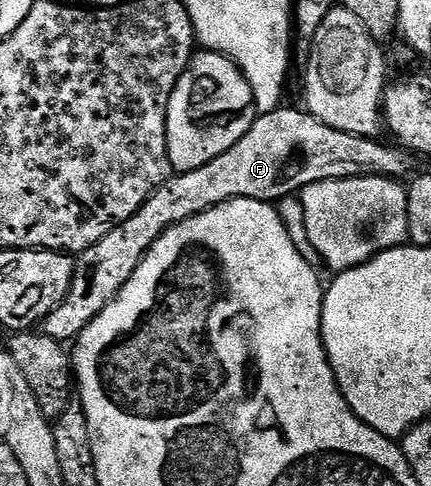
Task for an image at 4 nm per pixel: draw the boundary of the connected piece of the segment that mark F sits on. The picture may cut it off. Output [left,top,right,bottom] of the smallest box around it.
[42,105,413,345]

